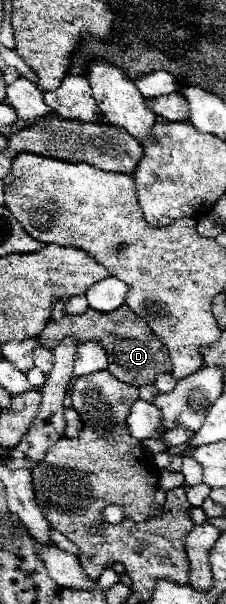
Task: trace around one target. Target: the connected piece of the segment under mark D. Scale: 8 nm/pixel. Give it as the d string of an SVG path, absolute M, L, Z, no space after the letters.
M127 304L119 306L117 310L105 314L105 312L95 312L93 308L87 308L83 314L67 314L59 320L49 320L43 328L43 332L37 336L39 344L45 348L55 348L55 344L61 344L63 338L75 338L79 344L83 342L99 342L105 352L109 366L107 370L121 382L133 384L133 386L145 386L153 384L157 374L171 372L171 360L165 344L151 332L151 328L145 324L143 318L139 318Z

